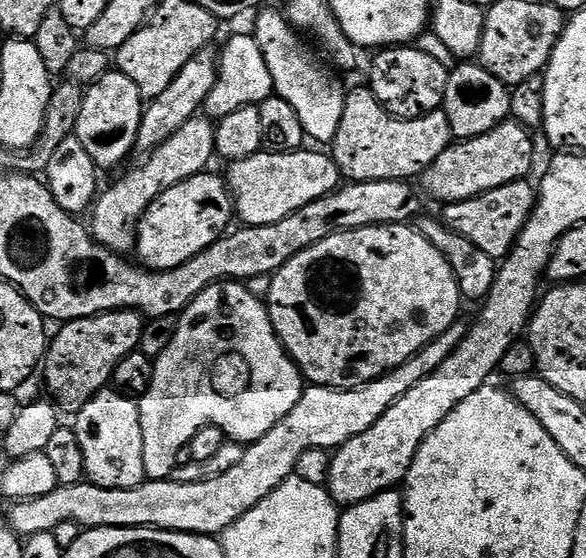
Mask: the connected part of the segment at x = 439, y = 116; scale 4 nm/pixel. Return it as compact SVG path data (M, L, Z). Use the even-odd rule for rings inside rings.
M368 86L352 88L346 97L346 109L343 110L342 121L331 144L331 154L346 180L355 183L366 183L369 179L403 179L413 181L420 177L426 169L443 153L449 144L454 142L451 121L447 121L444 110L438 109L420 115L417 119L401 119L393 115L373 96Z

